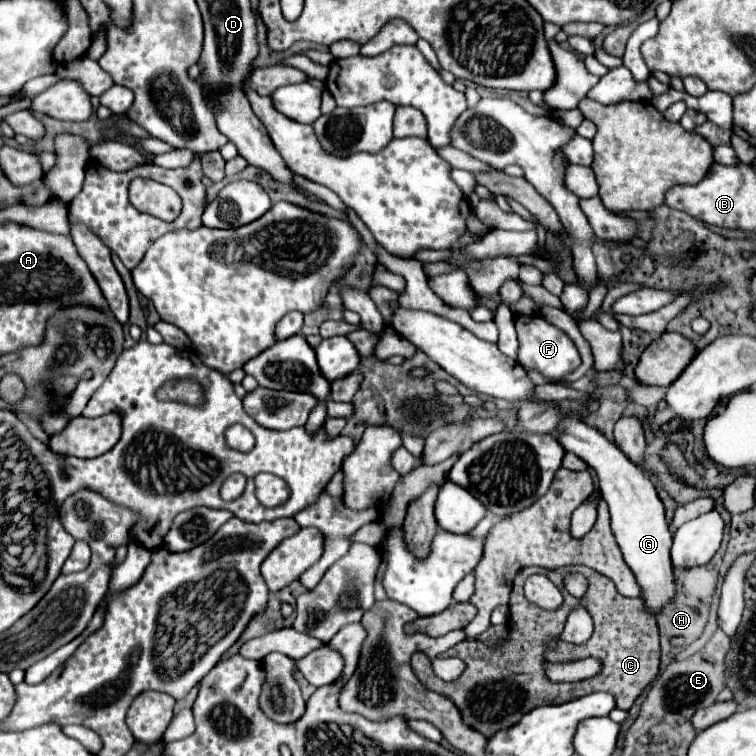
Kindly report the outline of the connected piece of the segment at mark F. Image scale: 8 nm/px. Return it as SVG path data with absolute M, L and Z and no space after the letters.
M538 314L530 316L530 318L518 316L516 318L516 332L518 332L518 342L520 342L518 358L516 358L518 364L544 374L550 382L562 382L568 374L572 374L582 364L574 342L560 328L548 324Z

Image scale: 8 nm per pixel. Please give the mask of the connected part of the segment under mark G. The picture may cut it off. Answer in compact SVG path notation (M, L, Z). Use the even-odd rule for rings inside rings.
M574 414L562 416L562 420L554 430L554 436L566 452L576 454L598 474L602 498L610 506L612 532L616 536L616 542L620 544L626 564L634 570L634 576L642 588L642 598L646 600L648 610L656 614L662 608L662 604L672 600L674 596L674 576L670 564L672 532L668 530L668 522L664 518L664 504L660 502L654 484L644 476L640 466L632 464L616 448L614 442L606 440L596 428L588 426L580 416Z

